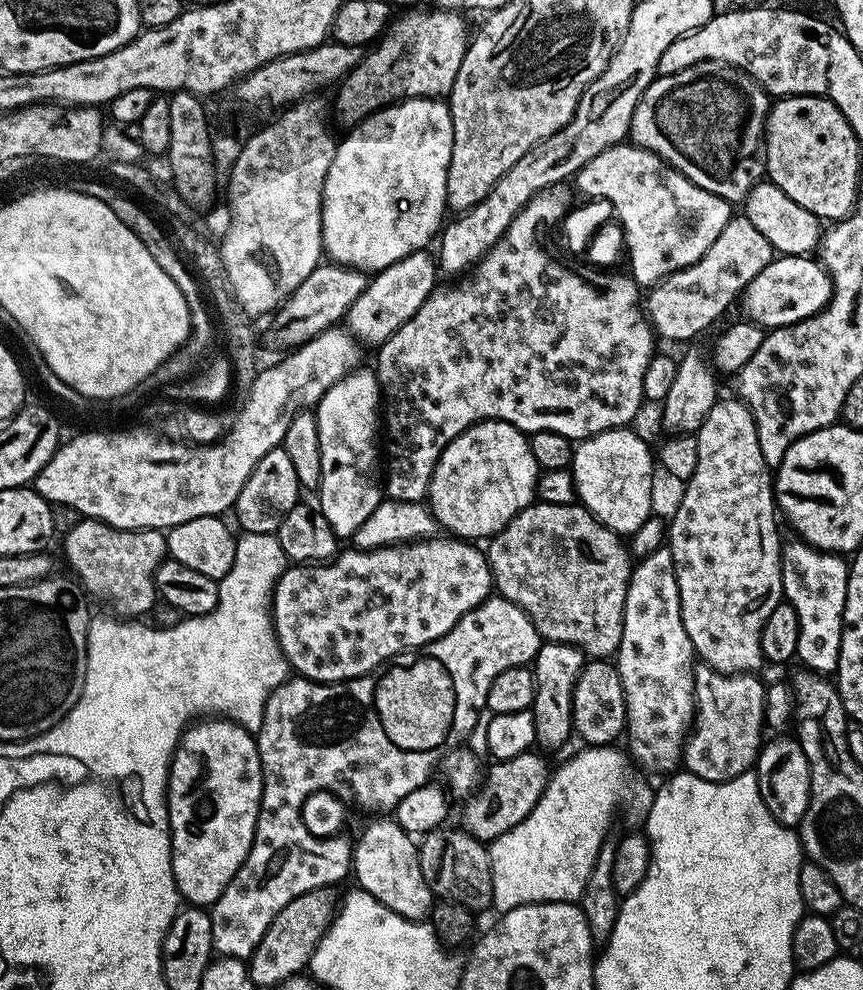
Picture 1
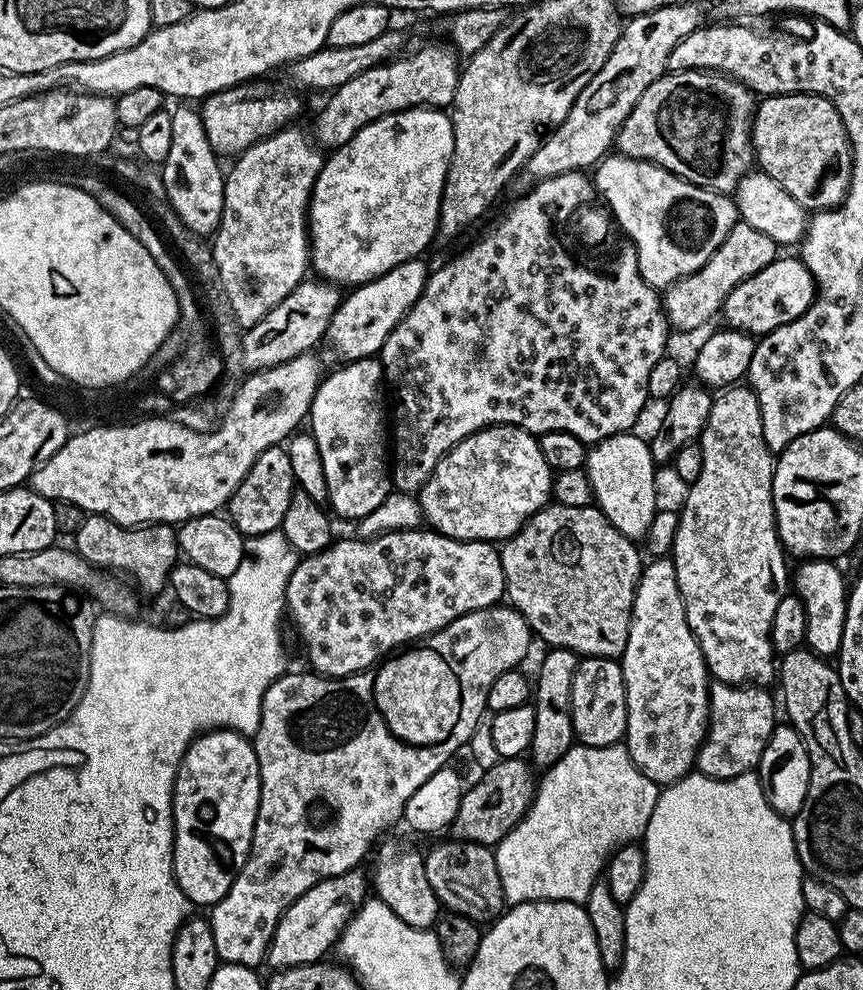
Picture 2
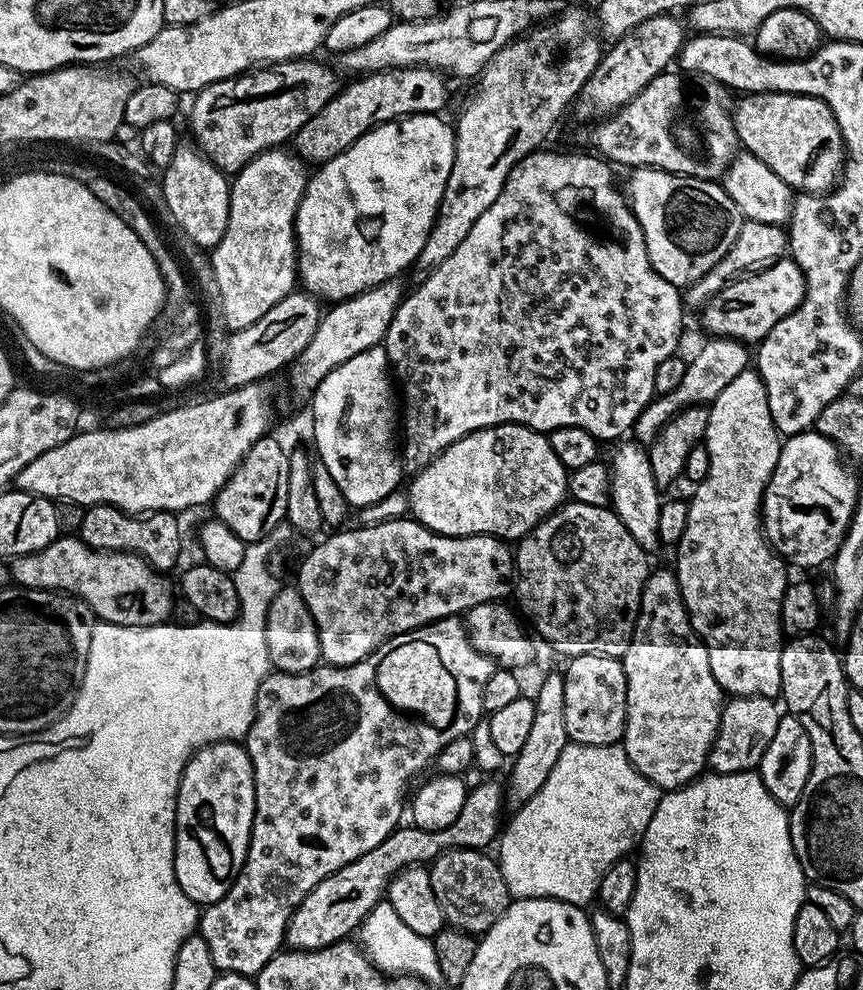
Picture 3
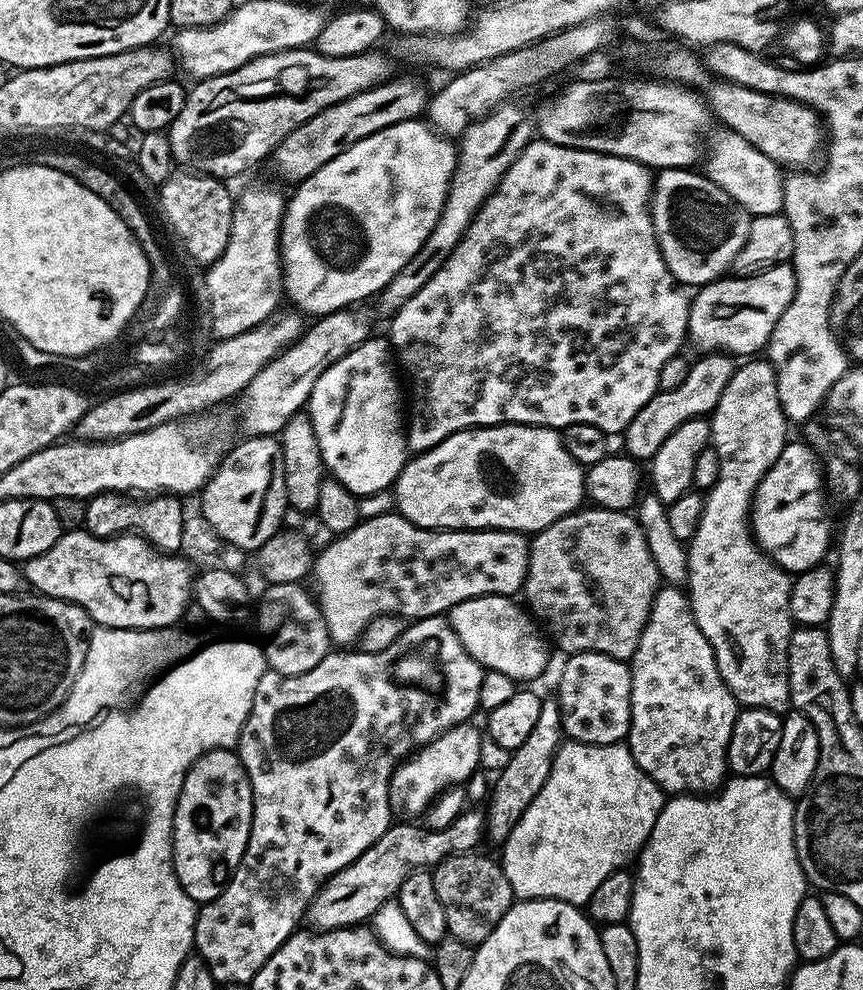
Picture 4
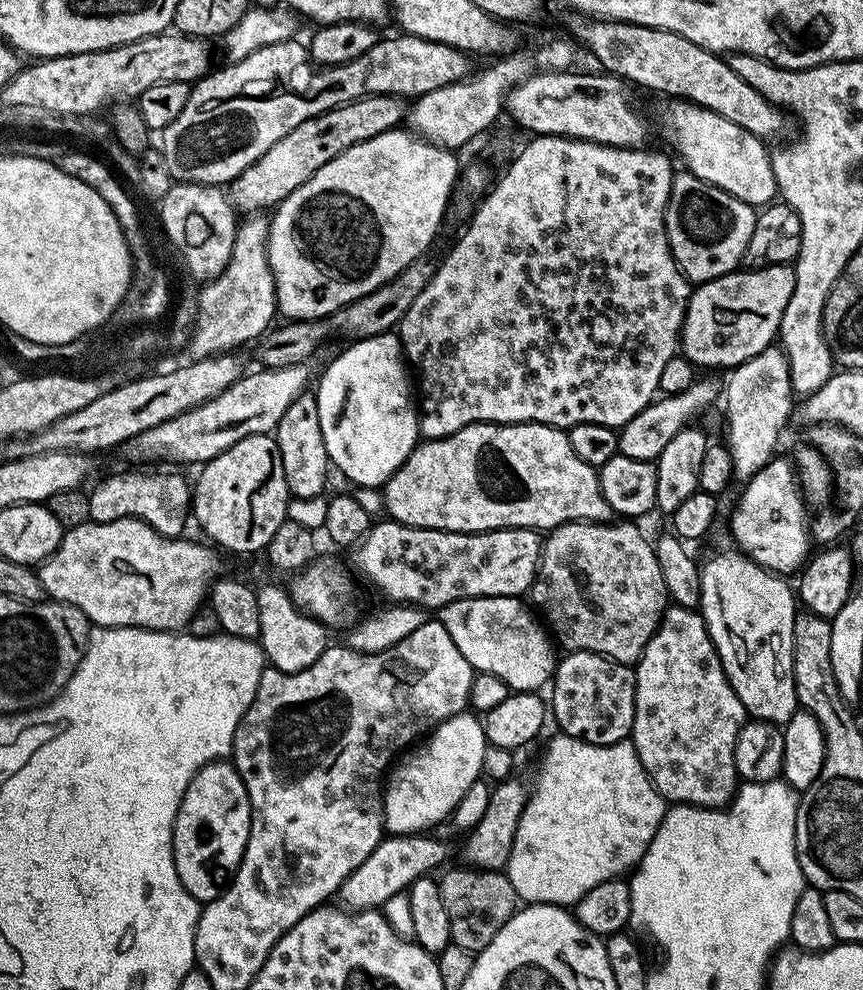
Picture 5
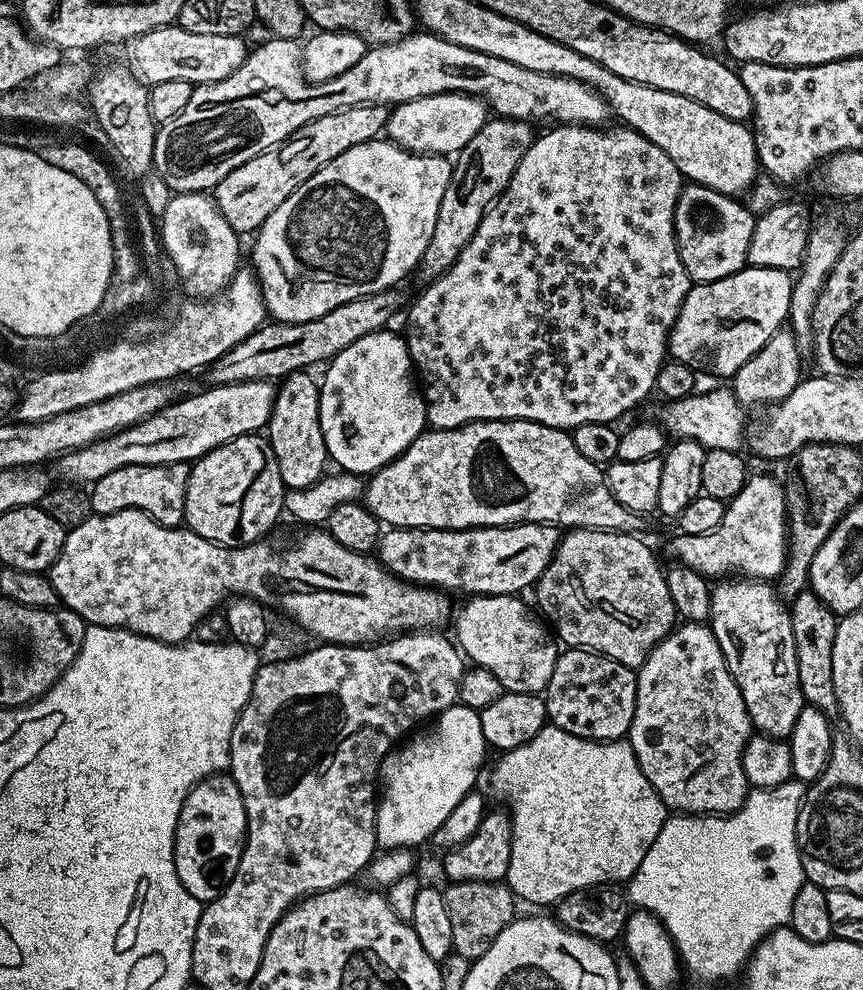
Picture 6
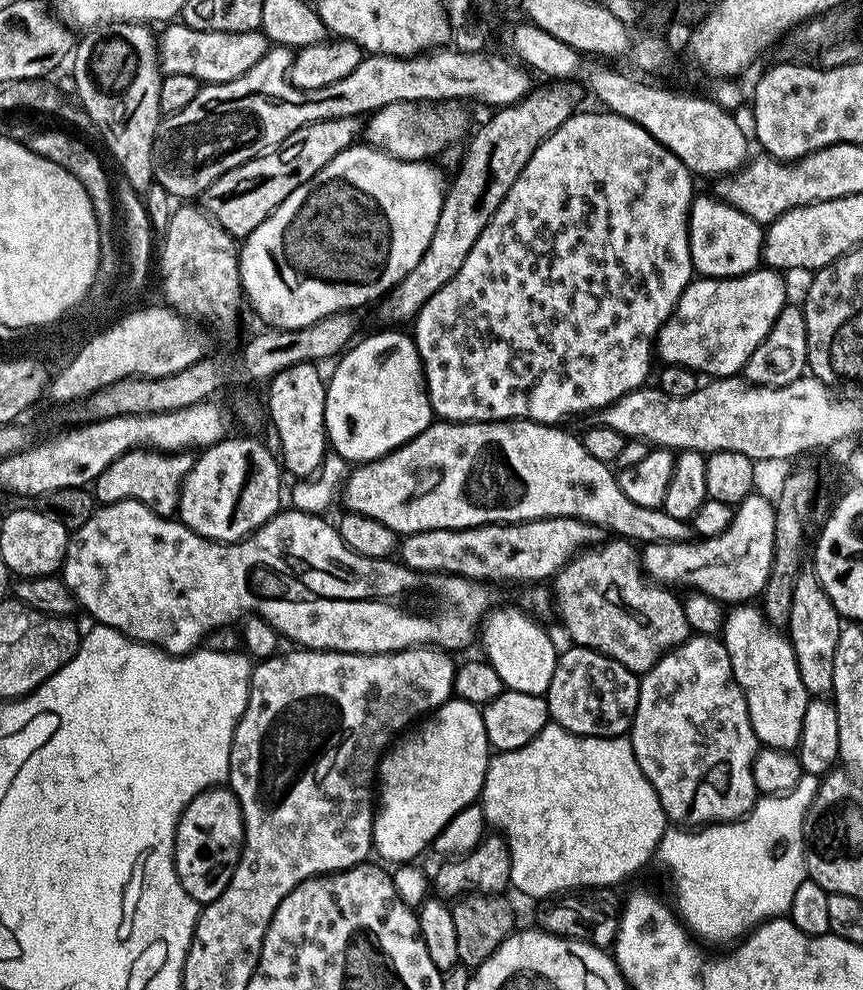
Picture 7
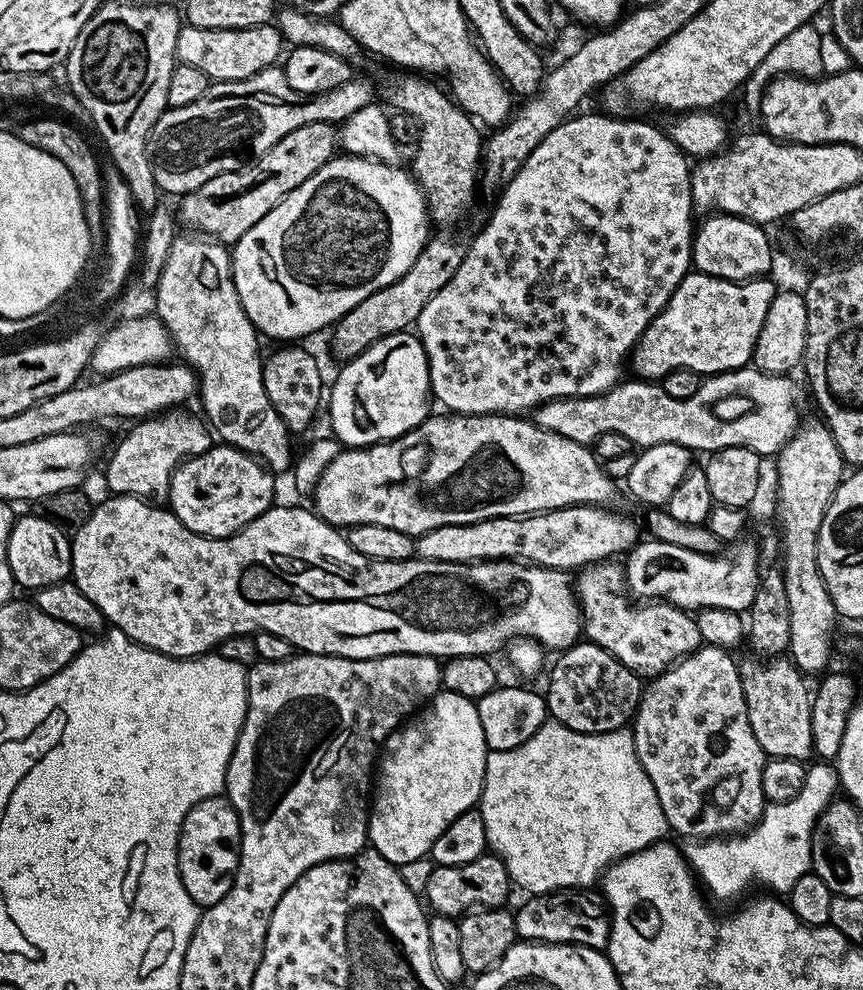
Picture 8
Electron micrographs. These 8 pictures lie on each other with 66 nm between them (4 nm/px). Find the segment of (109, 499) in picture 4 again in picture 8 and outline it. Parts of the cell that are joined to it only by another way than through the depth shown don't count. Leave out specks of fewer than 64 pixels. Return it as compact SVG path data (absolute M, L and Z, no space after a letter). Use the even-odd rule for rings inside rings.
M169 410L133 423L129 427L132 429L121 438L120 445L108 460L107 491L117 496L136 496L149 502L167 501L168 487L178 465L213 447L214 440L205 421L197 416L187 416L184 410Z

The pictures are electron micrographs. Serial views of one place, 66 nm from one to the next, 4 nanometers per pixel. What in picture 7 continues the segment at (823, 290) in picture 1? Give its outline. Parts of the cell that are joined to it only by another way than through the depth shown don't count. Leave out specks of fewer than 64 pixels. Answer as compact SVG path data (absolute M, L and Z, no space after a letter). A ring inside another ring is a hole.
M761 266L755 272L747 272L745 276L693 279L692 283L684 287L670 318L660 327L654 345L655 355L659 359L661 356L665 365L677 364L691 368L693 372L708 378L736 376L748 363L750 354L754 354L756 347L766 338L778 314L786 306L784 280L780 276L783 275L779 271Z

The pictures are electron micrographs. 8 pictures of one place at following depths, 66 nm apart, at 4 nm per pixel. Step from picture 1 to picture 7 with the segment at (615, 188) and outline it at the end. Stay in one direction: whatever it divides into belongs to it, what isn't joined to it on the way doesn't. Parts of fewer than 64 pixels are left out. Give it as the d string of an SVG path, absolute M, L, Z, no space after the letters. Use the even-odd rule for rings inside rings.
M697 195L688 212L688 245L692 267L704 278L745 276L762 264L765 229L757 220L742 214L734 206L717 200L715 195Z

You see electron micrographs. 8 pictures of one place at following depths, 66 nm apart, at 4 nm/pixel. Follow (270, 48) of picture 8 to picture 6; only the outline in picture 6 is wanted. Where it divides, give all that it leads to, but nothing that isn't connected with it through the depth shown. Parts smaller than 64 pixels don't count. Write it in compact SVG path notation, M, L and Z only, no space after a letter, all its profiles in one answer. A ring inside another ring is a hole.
M178 26L155 28L137 37L134 46L135 73L151 86L158 82L190 82L193 86L218 82L238 70L248 57L250 44L243 35L190 34Z

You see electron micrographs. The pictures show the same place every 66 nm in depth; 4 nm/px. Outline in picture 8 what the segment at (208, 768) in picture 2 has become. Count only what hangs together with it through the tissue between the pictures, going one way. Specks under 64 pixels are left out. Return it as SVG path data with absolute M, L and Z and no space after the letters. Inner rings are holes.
M223 795L198 802L186 814L180 827L178 870L186 894L197 906L217 904L230 890L240 861L240 819L234 806Z

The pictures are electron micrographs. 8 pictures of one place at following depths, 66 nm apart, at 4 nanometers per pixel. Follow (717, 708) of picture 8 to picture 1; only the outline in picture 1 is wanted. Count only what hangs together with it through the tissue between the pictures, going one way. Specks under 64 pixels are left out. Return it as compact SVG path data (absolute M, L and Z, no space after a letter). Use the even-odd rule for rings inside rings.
M666 546L633 567L626 590L622 642L614 665L625 696L627 751L631 759L648 772L677 771L694 719L694 653L680 613L674 558Z

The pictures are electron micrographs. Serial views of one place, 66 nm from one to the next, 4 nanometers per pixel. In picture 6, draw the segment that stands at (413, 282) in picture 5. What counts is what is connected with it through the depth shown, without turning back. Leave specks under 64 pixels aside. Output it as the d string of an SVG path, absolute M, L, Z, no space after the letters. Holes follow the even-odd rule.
M403 287L387 288L374 294L366 294L362 298L354 298L350 302L342 302L342 306L334 306L326 314L314 318L310 322L265 322L258 331L250 334L234 346L234 350L226 350L222 358L218 358L206 369L207 383L241 384L251 380L269 382L283 381L291 372L303 372L311 369L311 364L323 365L331 362L346 346L354 346L358 338L366 338L366 334L387 329L388 324L405 307Z

